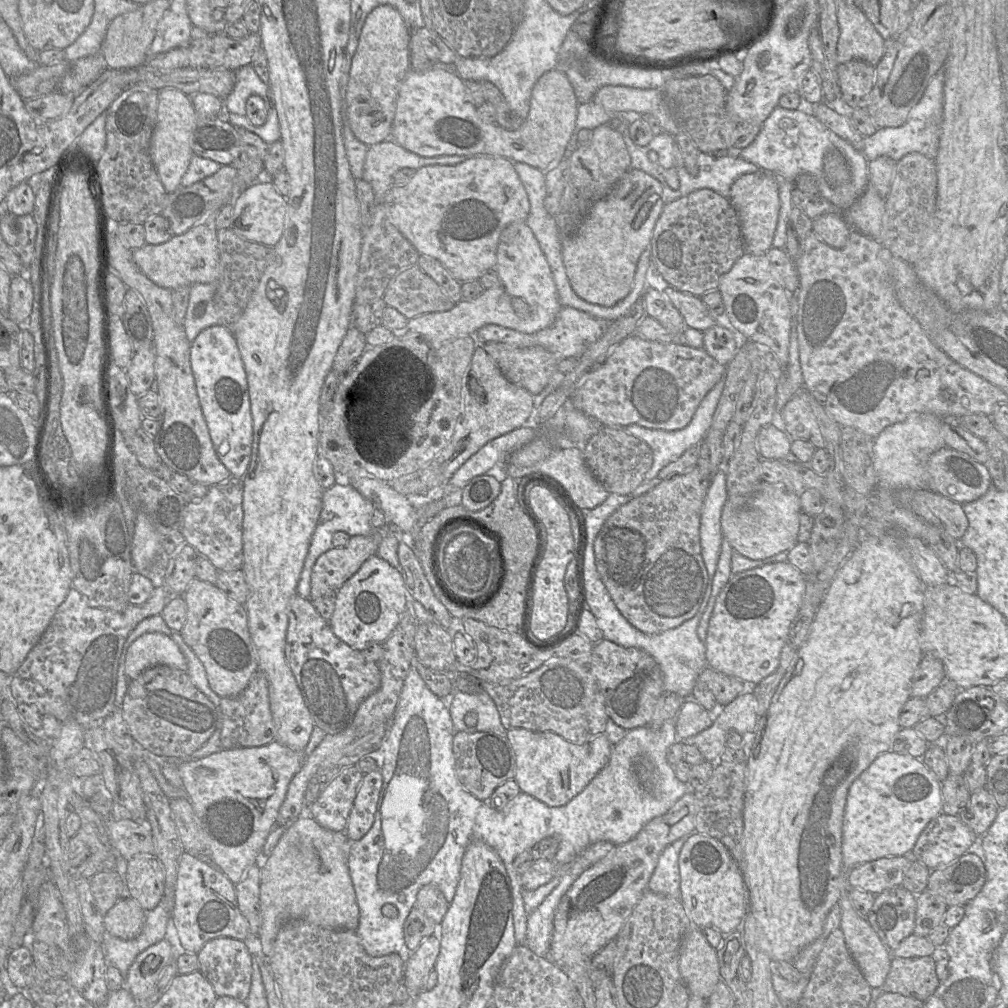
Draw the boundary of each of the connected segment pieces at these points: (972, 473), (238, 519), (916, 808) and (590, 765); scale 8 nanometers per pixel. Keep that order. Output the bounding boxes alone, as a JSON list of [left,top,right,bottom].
[[927,447,992,504],[181,476,243,571],[842,751,942,883],[506,728,612,807]]

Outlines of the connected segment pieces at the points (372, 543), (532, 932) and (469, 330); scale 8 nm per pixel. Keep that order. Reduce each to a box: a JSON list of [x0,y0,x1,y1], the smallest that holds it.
[[309,530,383,602],[524,873,579,956],[407,222,562,346]]

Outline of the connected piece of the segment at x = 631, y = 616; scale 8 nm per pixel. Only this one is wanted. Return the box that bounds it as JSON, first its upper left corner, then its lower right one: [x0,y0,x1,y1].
[594,466,713,635]

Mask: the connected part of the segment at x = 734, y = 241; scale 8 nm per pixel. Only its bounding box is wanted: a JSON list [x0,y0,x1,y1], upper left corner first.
[650,188,745,297]

